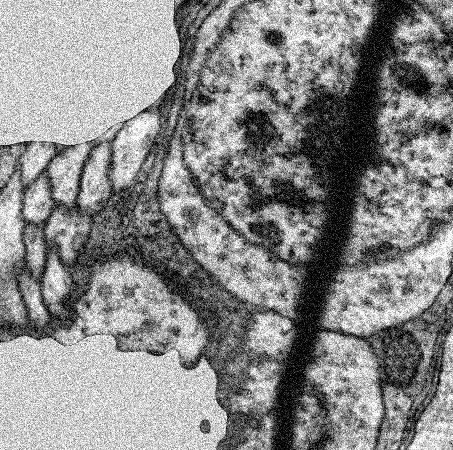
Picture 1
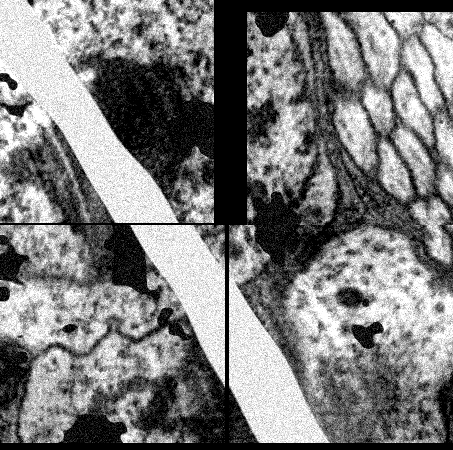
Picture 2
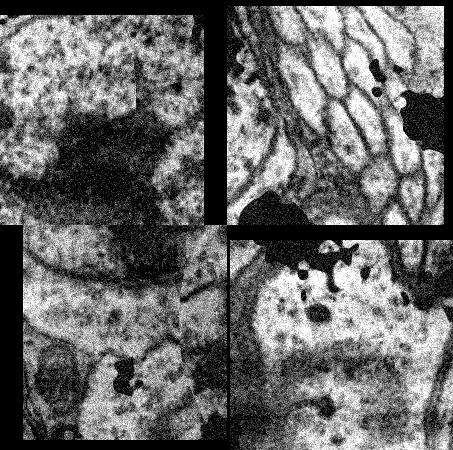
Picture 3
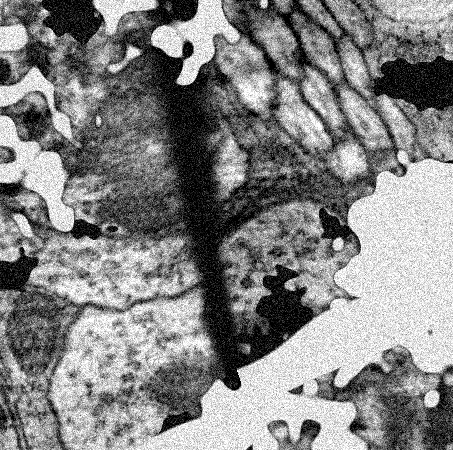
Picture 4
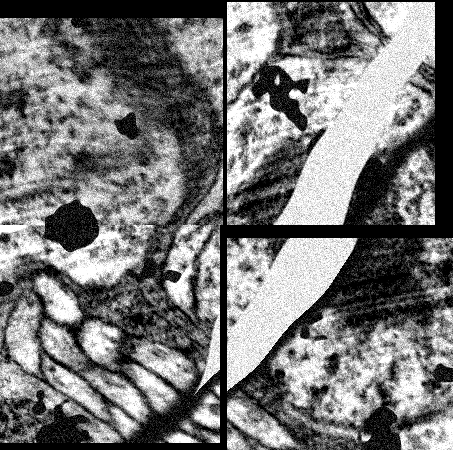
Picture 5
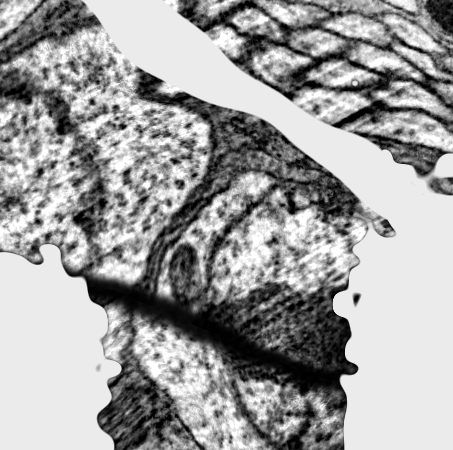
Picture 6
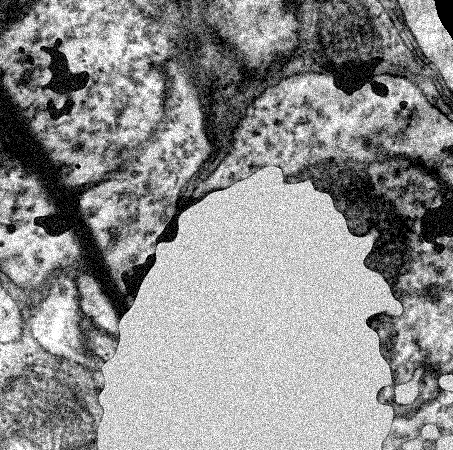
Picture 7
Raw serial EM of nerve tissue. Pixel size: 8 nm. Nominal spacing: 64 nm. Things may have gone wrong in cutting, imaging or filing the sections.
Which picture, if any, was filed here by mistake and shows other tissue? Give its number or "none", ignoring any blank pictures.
none

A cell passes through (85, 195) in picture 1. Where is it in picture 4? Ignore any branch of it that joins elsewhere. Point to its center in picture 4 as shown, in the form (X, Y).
(311, 131)

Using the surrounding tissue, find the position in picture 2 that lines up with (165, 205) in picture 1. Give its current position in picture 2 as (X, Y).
(337, 207)

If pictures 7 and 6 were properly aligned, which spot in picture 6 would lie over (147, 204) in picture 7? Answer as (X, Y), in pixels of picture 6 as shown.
(155, 202)

